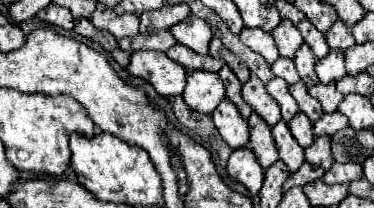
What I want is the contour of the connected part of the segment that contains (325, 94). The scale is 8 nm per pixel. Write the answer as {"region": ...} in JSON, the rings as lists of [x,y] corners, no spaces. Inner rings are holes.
{"region":[[[317,83],[309,89],[309,95],[319,99],[321,107],[325,113],[335,113],[337,111],[337,105],[343,101],[343,95],[337,93],[335,85],[329,83],[329,85],[323,85],[323,83]]]}

